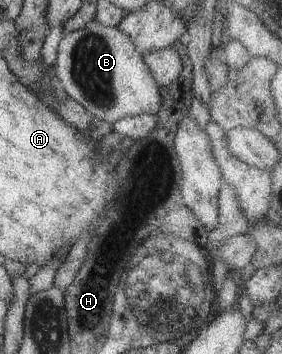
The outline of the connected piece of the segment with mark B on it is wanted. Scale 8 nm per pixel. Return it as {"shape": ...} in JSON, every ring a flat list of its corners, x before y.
{"shape":[[94,18,82,29,63,34,56,51,56,62,51,68,60,90,77,101,83,108,101,122,112,125,117,119,145,113,160,115,162,111,162,96,159,85,152,77,143,57,137,52,134,44,118,27,106,27]]}

